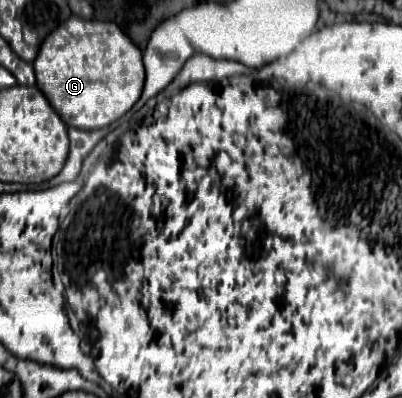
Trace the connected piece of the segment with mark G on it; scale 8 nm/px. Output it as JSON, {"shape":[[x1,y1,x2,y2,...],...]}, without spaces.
{"shape":[[70,16,66,24,60,24,40,46,38,58,34,60,36,84,52,104,52,108,60,114,60,118,74,128,80,130,98,130,104,128,118,118,122,118,142,96,144,88,144,62,142,50,130,40,128,34,116,22,102,22,102,20,84,20,78,16]]}

